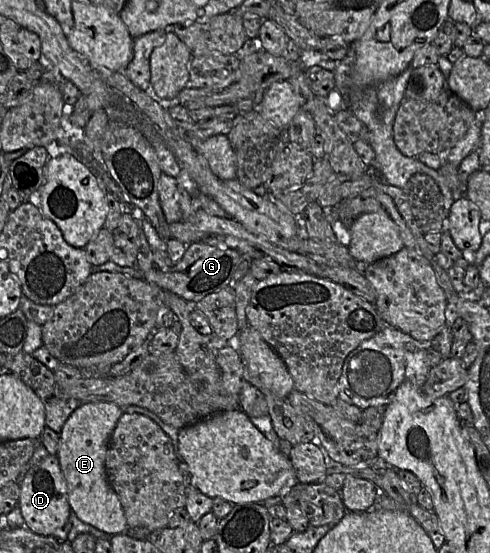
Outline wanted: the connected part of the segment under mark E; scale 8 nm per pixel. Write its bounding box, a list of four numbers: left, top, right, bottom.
[57,401,128,536]

